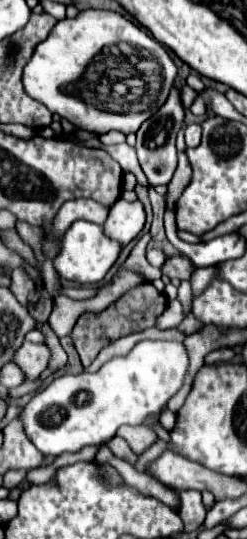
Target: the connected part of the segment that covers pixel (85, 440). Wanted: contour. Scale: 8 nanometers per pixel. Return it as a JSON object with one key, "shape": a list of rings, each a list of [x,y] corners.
{"shape":[[[141,340],[125,356],[113,356],[95,374],[65,374],[49,386],[35,392],[23,412],[27,436],[41,454],[79,452],[83,446],[99,446],[115,436],[119,426],[147,426],[161,440],[169,432],[159,420],[147,424],[151,416],[159,418],[167,402],[183,388],[189,374],[189,352],[175,340]]]}

